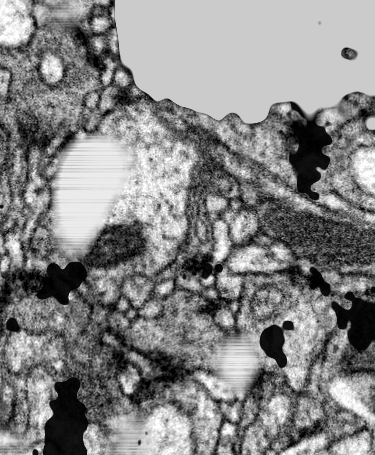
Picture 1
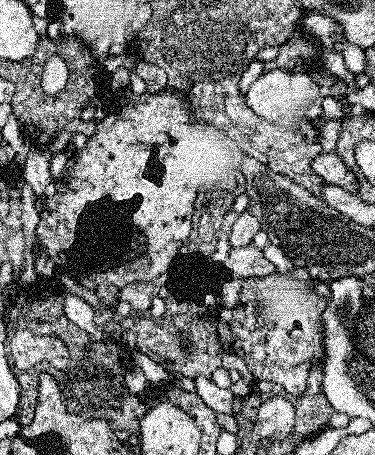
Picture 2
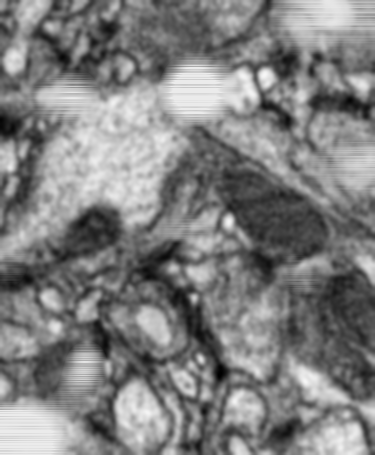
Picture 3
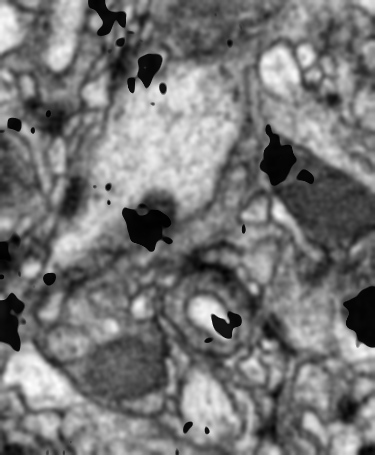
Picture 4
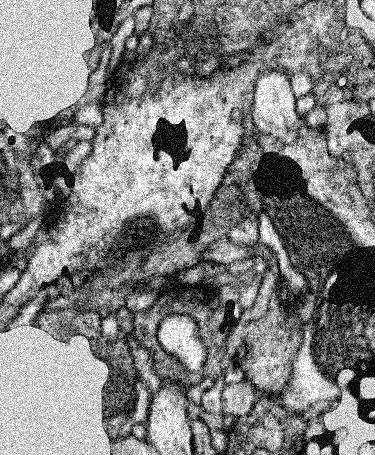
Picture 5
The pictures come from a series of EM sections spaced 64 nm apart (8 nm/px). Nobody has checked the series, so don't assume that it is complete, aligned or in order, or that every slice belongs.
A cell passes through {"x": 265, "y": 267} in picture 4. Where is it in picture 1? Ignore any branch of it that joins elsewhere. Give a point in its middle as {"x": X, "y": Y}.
{"x": 229, "y": 284}

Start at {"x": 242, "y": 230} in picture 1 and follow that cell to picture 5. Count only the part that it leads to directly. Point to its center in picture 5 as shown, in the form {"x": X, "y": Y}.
{"x": 246, "y": 234}

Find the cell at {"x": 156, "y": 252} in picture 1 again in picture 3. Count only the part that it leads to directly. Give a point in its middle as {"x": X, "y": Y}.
{"x": 97, "y": 182}

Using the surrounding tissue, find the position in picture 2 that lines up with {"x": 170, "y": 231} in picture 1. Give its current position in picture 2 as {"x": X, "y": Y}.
{"x": 171, "y": 234}

